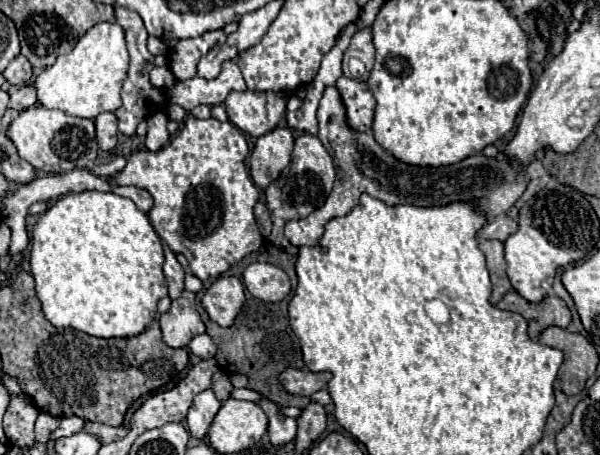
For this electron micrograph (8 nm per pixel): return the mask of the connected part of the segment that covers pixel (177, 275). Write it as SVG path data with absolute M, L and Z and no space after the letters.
M166 248L164 252L166 252L164 274L166 274L166 282L168 282L168 292L170 292L168 296L170 296L170 300L174 300L174 298L180 296L182 290L184 290L184 270L182 270L182 266L178 264L176 254L174 254L170 248Z

